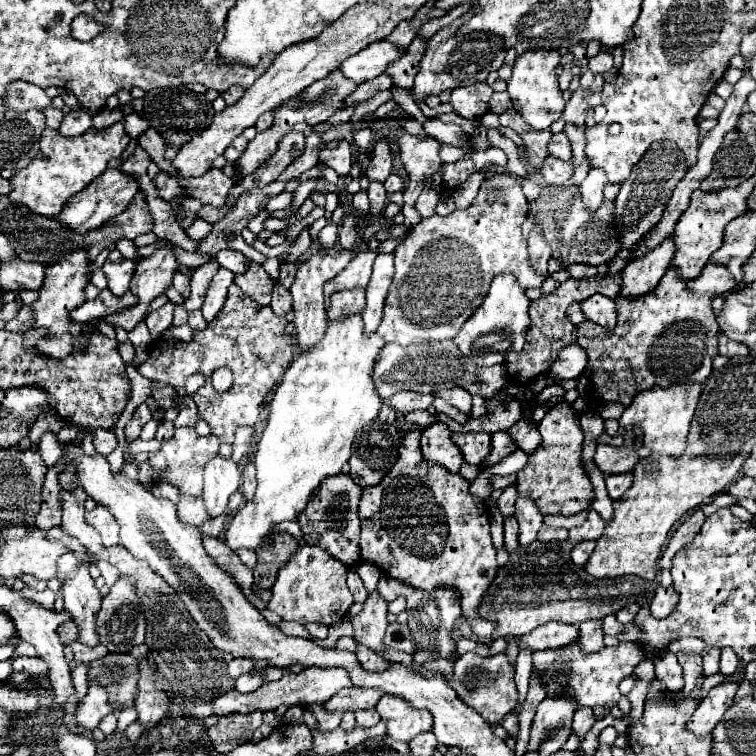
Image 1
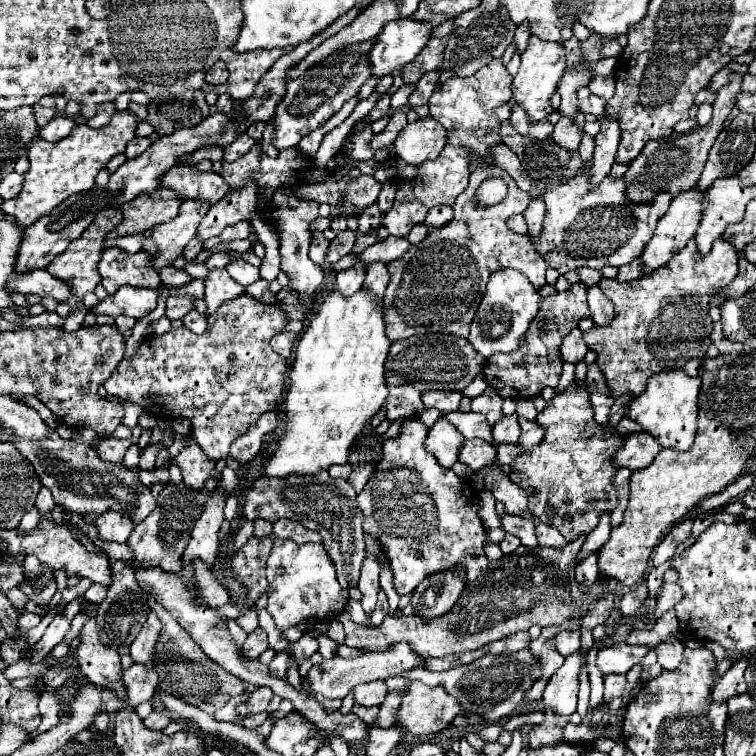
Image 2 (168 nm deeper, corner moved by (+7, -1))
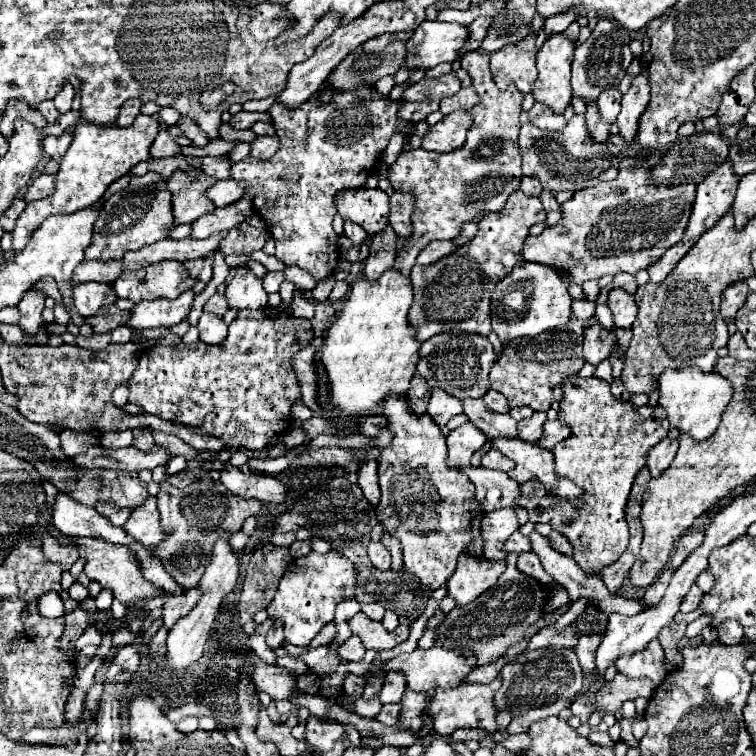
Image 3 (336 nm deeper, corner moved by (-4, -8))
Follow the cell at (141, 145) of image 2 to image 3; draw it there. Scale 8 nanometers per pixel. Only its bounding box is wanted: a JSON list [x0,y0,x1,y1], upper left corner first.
[152,130,182,158]

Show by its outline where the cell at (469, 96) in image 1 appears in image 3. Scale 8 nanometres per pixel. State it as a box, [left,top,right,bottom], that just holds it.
[388,50,522,272]

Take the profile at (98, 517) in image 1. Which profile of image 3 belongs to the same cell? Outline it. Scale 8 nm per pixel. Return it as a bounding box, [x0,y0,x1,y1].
[124,496,168,548]

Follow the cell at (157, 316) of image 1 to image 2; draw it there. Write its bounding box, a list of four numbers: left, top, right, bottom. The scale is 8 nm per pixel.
[165,295,193,319]

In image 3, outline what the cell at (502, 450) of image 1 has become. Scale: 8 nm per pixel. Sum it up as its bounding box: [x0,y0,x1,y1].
[518,412,546,444]

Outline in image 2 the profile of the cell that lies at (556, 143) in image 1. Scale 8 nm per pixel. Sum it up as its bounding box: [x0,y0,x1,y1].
[551,117,581,151]

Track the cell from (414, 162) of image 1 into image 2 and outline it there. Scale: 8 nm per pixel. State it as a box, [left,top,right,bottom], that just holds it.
[395,119,447,167]

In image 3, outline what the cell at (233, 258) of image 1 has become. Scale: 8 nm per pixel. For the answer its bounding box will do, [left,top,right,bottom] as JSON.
[262,272,286,292]

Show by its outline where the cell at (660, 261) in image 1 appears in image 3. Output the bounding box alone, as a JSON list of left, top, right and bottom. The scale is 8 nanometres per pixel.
[684,160,740,240]

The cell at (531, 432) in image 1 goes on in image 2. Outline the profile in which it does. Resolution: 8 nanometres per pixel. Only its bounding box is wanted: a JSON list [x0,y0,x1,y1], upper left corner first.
[519,419,545,451]

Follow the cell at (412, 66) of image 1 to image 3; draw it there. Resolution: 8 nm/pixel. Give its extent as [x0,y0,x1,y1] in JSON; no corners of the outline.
[464,16,492,52]

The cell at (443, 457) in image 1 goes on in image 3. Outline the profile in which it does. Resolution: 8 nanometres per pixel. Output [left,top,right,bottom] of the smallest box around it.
[446,422,486,468]

